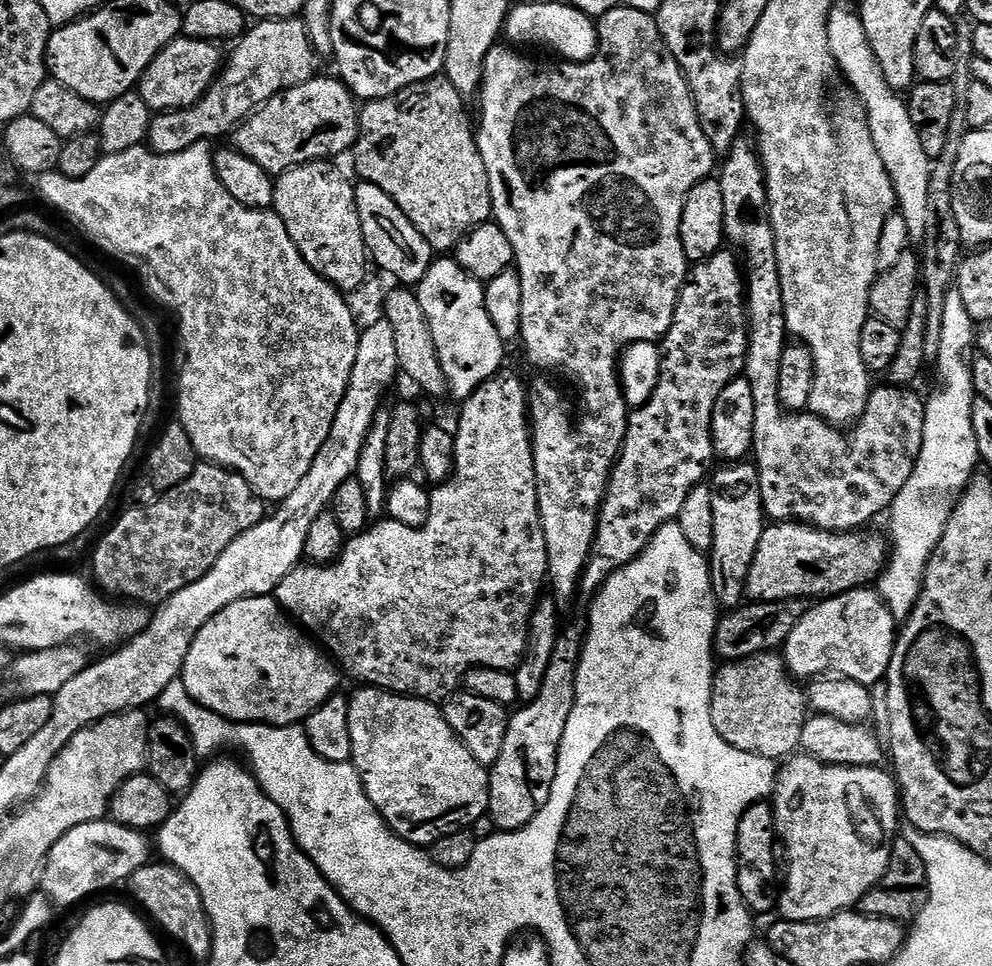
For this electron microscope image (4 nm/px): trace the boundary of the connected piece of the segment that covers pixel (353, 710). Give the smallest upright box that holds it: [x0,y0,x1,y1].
[348,686,489,846]

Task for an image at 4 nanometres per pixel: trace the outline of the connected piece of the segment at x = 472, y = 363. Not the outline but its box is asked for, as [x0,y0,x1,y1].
[414,258,506,402]

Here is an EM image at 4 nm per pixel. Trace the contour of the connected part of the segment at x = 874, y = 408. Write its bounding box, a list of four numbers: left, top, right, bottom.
[718,138,925,532]

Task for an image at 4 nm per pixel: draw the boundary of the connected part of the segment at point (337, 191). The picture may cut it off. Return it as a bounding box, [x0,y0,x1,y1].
[272,160,370,294]

